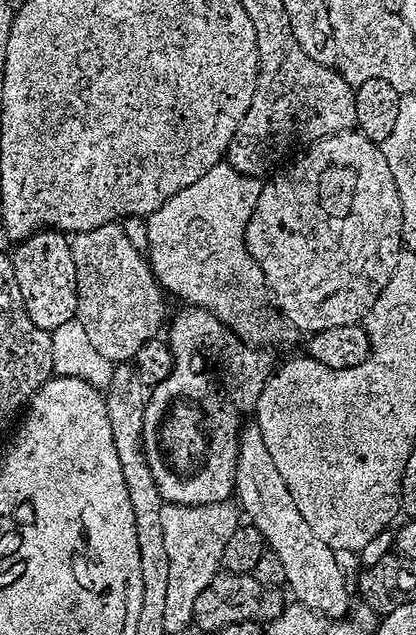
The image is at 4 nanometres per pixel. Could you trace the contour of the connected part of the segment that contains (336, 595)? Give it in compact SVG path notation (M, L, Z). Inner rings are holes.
M255 423L249 424L239 435L239 454L235 464L234 496L239 496L238 504L246 520L254 525L263 536L269 553L279 560L283 568L283 577L291 588L296 602L312 609L320 617L343 619L348 616L347 581L343 578L343 569L335 550L317 539L309 524L298 510L289 487L273 465L269 450L265 447L261 431Z

